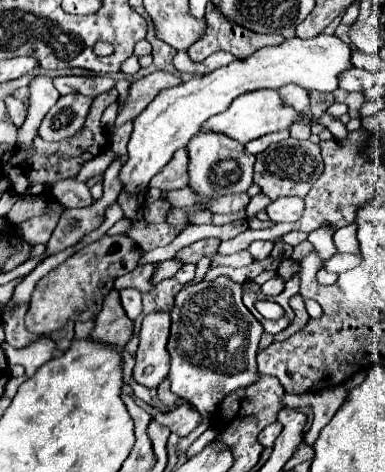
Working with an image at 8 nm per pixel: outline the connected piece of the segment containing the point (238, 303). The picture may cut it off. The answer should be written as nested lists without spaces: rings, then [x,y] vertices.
[[[219,276],[213,282],[185,286],[173,298],[169,338],[171,370],[167,376],[173,393],[191,402],[203,418],[201,424],[177,444],[179,456],[209,426],[207,422],[217,410],[221,398],[257,380],[255,354],[263,326],[243,304],[241,294],[243,284],[233,282],[227,276]]]

